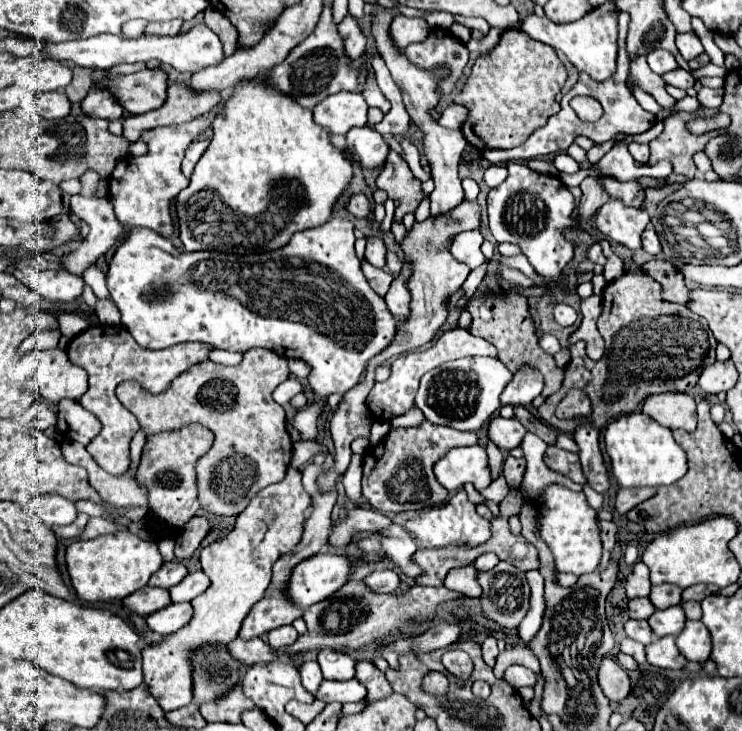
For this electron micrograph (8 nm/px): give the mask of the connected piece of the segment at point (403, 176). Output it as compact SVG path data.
M390 150L384 168L380 176L376 178L376 186L380 190L386 190L386 194L398 202L396 206L396 218L402 220L404 214L414 212L424 198L420 190L420 180L416 180L408 168L408 164L394 152Z

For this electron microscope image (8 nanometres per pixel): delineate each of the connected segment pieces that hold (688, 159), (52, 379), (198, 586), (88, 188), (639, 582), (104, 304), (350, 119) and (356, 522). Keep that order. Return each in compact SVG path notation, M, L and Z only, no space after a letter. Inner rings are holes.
M678 112L670 118L664 120L664 130L658 138L650 142L650 164L666 158L674 164L674 172L684 174L686 178L696 176L696 166L692 156L696 152L702 152L706 142L714 134L704 134L704 136L694 136L686 130L686 120L690 120L692 114L688 112Z
M62 348L26 352L14 368L14 382L16 382L16 386L36 390L44 400L54 402L54 404L58 404L62 398L76 398L78 400L88 390L86 370L72 364L66 350L62 350Z
M198 570L188 574L178 586L172 586L170 598L172 602L190 602L196 596L200 596L208 586L210 586L210 578L202 570Z
M92 170L86 172L86 174L82 174L82 176L80 176L80 184L82 184L80 194L82 194L82 196L90 196L90 198L94 198L98 180L100 180L100 176L98 176L96 172L92 172Z
M636 562L632 574L626 578L626 594L628 598L640 598L650 594L650 580L648 580L648 568L644 562Z
M110 298L98 300L94 312L102 324L120 324L120 310L116 308L116 304Z
M336 92L314 106L314 122L332 134L346 134L354 126L364 126L368 104L360 92Z
M352 508L346 512L346 516L332 526L332 532L328 536L330 546L344 548L348 546L358 534L362 532L380 532L386 526L390 526L392 520L386 518L384 514L378 514L376 510L368 508Z

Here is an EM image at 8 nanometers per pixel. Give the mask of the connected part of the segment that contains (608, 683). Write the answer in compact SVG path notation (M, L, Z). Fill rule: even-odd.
M602 658L598 668L598 684L610 702L622 702L632 688L628 674L612 658Z

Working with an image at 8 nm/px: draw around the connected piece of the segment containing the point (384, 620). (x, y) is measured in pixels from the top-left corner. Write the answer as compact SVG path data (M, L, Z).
M348 582L332 594L330 600L318 602L310 608L304 610L304 622L308 626L308 632L298 638L294 646L290 646L290 652L302 654L308 650L320 650L320 648L332 648L332 650L342 650L342 648L362 648L370 642L382 642L390 638L394 630L400 630L404 624L416 620L416 622L426 622L432 620L434 608L440 602L446 600L458 600L464 598L460 592L452 592L446 586L432 588L432 586L414 586L406 594L392 596L392 594L374 594L372 590L366 590L364 582Z

